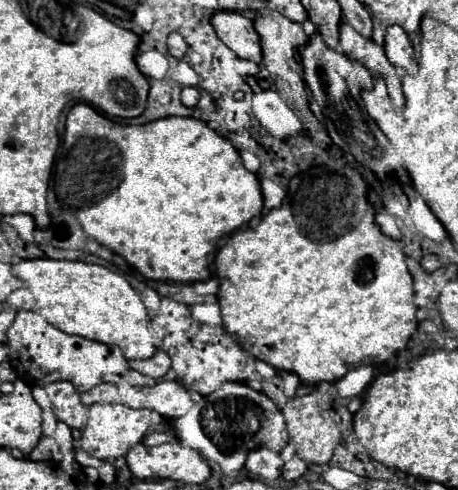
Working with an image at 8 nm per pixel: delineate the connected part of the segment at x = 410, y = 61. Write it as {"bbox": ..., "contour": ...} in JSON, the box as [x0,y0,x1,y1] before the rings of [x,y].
{"bbox":[385,24,417,72],"contour":[[[391,24],[385,32],[385,54],[387,58],[407,70],[407,72],[415,72],[417,70],[417,60],[415,60],[415,50],[411,46],[409,34],[399,26],[399,24]]]}

